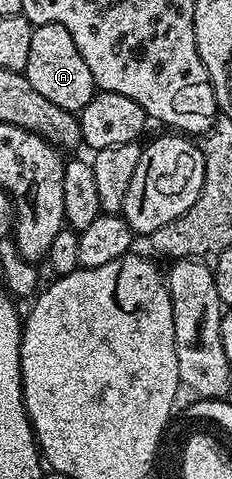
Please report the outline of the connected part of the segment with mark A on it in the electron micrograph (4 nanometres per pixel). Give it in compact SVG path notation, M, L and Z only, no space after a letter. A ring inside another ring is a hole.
M39 24L34 28L24 75L37 93L48 98L48 102L73 114L81 113L82 108L88 106L96 94L92 70L88 70L88 62L84 62L72 34L68 34L62 24Z

